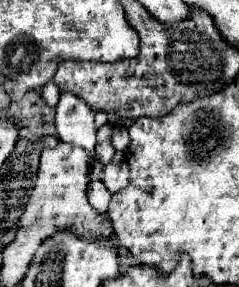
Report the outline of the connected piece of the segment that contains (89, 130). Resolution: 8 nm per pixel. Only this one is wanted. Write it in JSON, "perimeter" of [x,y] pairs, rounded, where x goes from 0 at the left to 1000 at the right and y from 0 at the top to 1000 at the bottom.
{"perimeter":[[[255,321],[238,397],[230,397],[230,439],[238,474],[264,495],[364,516],[381,537],[397,530],[397,425],[389,425],[389,383],[297,321]]]}

